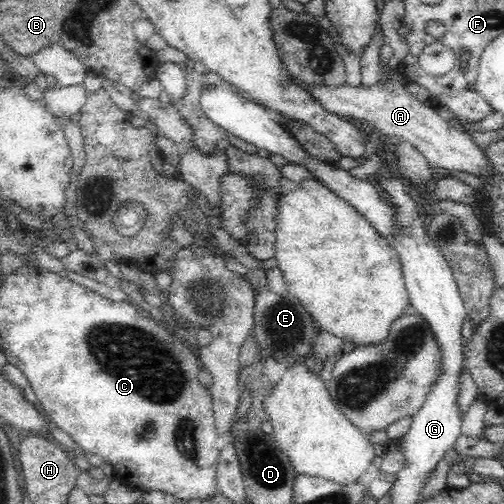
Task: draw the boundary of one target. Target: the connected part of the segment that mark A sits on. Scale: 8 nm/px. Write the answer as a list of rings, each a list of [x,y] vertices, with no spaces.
[[[378,82],[374,88],[352,88],[352,86],[305,86],[306,91],[334,115],[350,116],[368,120],[384,137],[396,138],[398,141],[408,142],[414,146],[428,160],[428,163],[440,174],[452,171],[466,172],[472,176],[487,177],[493,172],[490,161],[486,161],[480,146],[475,144],[472,136],[464,130],[460,131],[453,124],[444,120],[436,107],[417,100],[405,85],[384,84]]]

